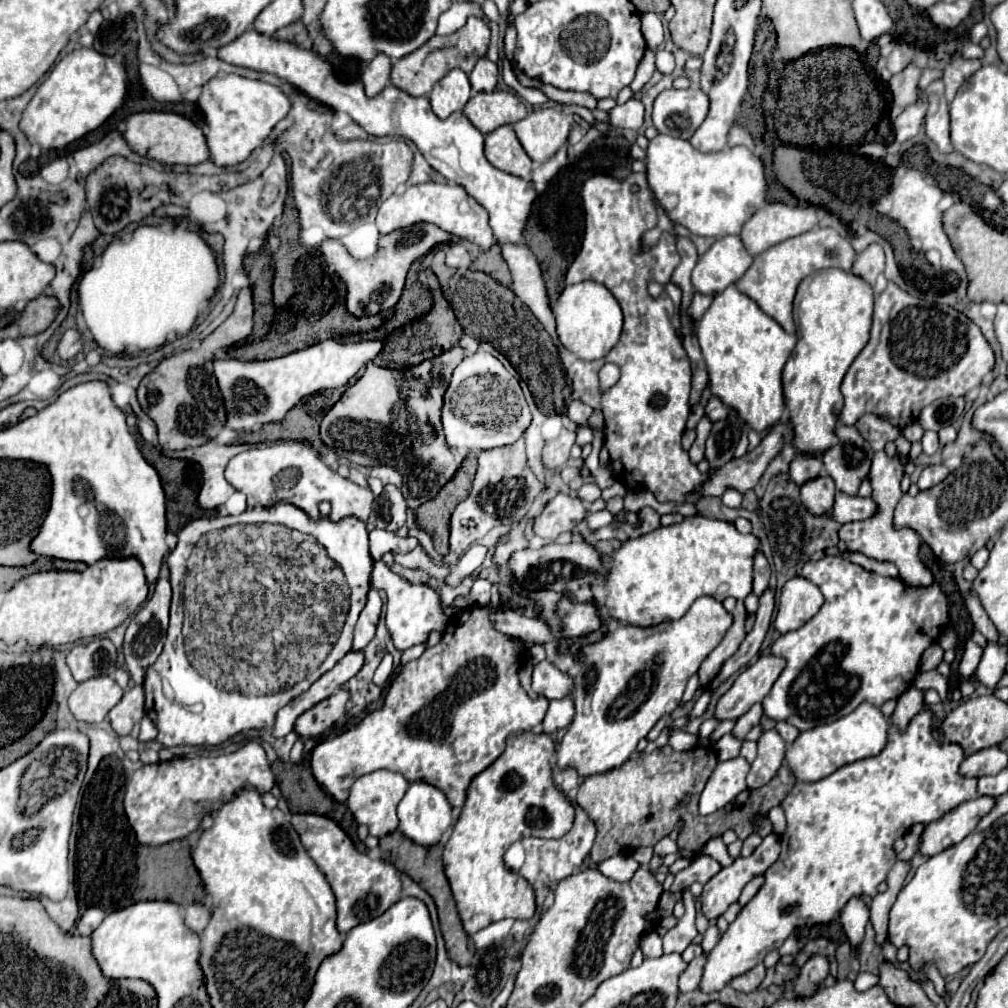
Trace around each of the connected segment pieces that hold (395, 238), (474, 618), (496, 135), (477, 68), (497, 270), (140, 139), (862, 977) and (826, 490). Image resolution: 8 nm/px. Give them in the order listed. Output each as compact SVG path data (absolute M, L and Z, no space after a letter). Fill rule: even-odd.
M416 223L410 229L398 229L380 237L378 251L374 253L374 257L366 261L352 259L348 251L334 239L324 241L320 245L320 251L326 259L326 265L340 277L340 281L346 287L346 311L352 317L366 317L366 315L376 315L380 311L392 309L400 299L410 265L422 255L426 255L430 249L434 249L436 245L448 243L448 241L454 241L454 237L442 231L440 227L430 223Z
M468 607L456 617L450 617L442 641L426 649L422 657L408 661L398 677L392 681L384 705L378 711L370 711L358 725L346 729L344 733L322 741L310 757L310 767L320 783L338 803L348 799L352 783L378 769L388 769L404 775L406 781L424 781L440 789L454 809L460 809L466 799L466 789L472 777L484 771L506 745L506 737L532 729L544 719L548 709L546 697L530 697L520 681L520 653L516 643L504 635L496 633L488 621L488 611L492 607Z
M502 125L500 129L486 135L484 155L496 169L522 177L522 179L530 179L532 159L524 153L524 149L510 125Z
M482 57L482 59L474 65L474 69L472 69L472 73L470 73L468 79L470 79L470 85L472 85L472 91L474 91L474 93L480 93L480 91L490 93L490 91L496 89L498 67L496 67L496 63L492 63L492 61L488 61L486 57Z
M492 245L486 253L482 253L474 263L472 267L474 271L484 271L488 273L490 277L494 277L500 285L504 287L510 287L512 285L512 275L508 273L508 265L504 265L504 257L500 253L500 245Z
M142 111L126 119L124 139L128 147L146 157L164 165L198 165L208 161L208 147L204 145L204 133L186 117L164 111Z
M860 973L858 979L854 981L854 987L856 987L858 991L866 991L866 989L874 987L876 983L878 983L878 975L872 975L872 973Z
M828 475L818 477L816 481L808 481L800 487L802 505L816 517L828 517L832 513L834 495L836 487L832 485L832 479Z

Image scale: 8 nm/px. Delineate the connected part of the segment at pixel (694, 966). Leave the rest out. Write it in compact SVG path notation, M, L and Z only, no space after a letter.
M704 955L696 957L688 963L686 971L680 973L680 977L678 977L678 991L680 993L688 993L688 991L694 991L698 987L700 977L702 977L702 969L704 969L704 961L706 961Z

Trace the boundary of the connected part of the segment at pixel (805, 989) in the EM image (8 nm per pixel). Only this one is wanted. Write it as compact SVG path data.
M812 955L800 969L794 983L794 997L810 997L818 991L818 985L828 977L828 959L822 955Z

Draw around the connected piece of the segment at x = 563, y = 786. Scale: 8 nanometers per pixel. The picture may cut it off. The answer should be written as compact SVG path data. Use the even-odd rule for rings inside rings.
M574 769L558 771L558 773L554 775L554 785L556 785L560 791L568 793L570 789L574 789L574 787L578 785L578 773L576 773Z

